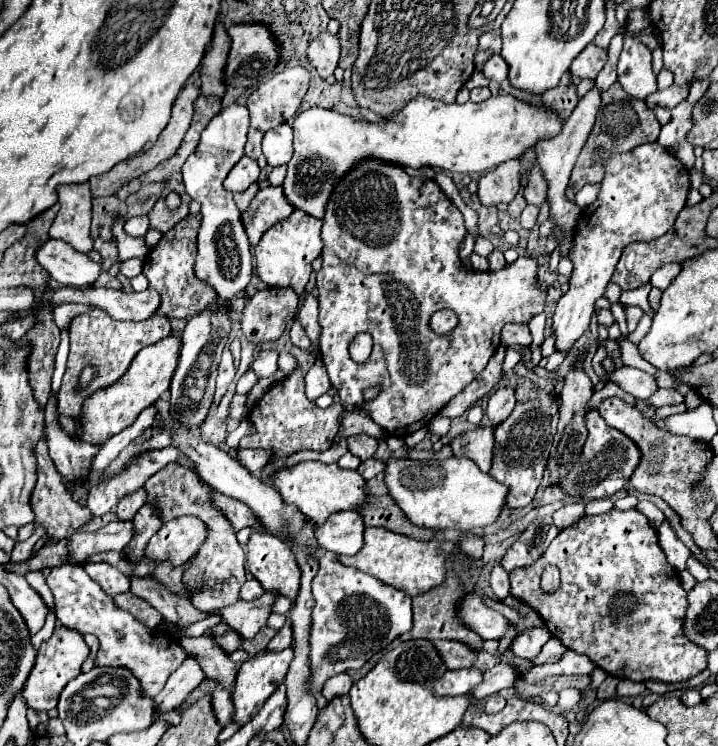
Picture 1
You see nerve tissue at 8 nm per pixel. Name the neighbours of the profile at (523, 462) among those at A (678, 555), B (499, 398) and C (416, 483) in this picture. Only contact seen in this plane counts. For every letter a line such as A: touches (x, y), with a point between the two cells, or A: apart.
A: apart
B: touches (510, 412)
C: touches (500, 483)

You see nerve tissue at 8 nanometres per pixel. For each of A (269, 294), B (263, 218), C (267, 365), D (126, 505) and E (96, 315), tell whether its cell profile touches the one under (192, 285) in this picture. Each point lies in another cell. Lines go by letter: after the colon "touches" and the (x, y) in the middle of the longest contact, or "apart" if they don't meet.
A: apart
B: apart
C: apart
D: apart
E: touches (162, 315)

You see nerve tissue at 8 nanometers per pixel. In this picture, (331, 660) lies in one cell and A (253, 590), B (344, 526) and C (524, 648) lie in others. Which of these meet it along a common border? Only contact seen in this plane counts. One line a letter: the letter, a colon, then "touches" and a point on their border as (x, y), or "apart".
A: apart
B: touches (329, 551)
C: apart

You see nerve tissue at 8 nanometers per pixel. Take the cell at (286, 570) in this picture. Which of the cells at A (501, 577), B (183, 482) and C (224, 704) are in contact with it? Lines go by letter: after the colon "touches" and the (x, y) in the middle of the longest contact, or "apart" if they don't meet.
A: apart
B: touches (245, 559)
C: apart

